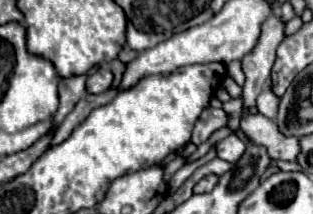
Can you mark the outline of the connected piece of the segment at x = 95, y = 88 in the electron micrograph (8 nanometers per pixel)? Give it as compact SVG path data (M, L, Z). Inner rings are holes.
M97 68L95 72L91 72L91 76L85 82L85 90L87 94L101 94L105 90L109 90L113 82L113 74L109 68Z

